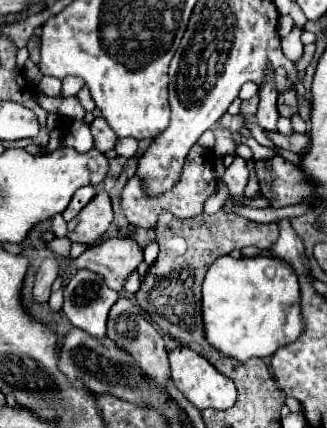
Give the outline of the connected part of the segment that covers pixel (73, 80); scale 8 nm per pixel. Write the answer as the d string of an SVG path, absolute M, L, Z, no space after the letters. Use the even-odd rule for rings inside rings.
M66 77L66 79L62 79L62 93L64 93L64 97L76 95L82 87L84 87L84 79L78 79L78 77Z

